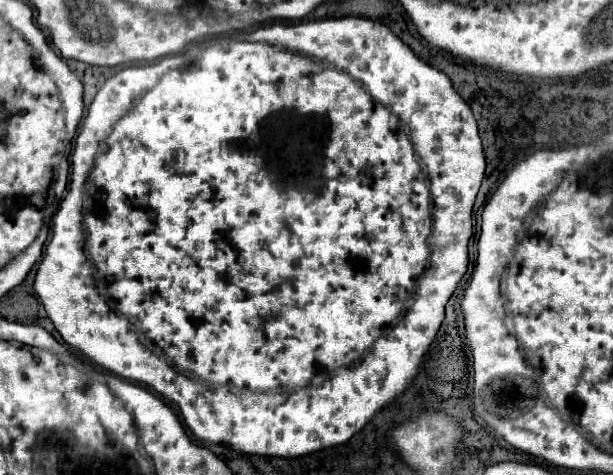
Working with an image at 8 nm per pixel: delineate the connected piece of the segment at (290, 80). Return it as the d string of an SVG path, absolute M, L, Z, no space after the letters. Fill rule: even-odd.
M360 16L324 18L324 20L308 20L308 22L298 21L301 20L283 22L270 21L262 24L255 24L247 29L235 30L225 35L206 37L204 41L188 44L179 54L168 55L152 63L129 63L116 66L117 68L122 68L122 70L104 82L104 86L98 90L94 102L92 102L92 106L90 106L90 110L88 110L88 116L86 116L84 122L82 122L80 134L78 134L76 144L74 144L74 154L72 154L70 190L66 192L64 200L60 202L60 210L58 210L56 216L54 216L52 240L50 240L50 244L46 246L46 254L44 254L42 262L40 262L38 272L36 272L36 278L34 278L34 290L36 290L36 294L40 296L40 300L42 300L44 308L46 308L48 318L54 322L56 330L60 332L62 340L64 340L68 346L80 350L84 356L88 356L92 362L96 362L98 366L106 368L108 372L112 372L112 374L116 374L116 376L122 376L122 378L126 378L126 380L132 380L132 382L146 384L146 386L150 386L156 394L160 394L164 400L168 400L168 402L172 402L172 404L178 404L180 414L182 414L182 418L184 418L184 424L188 426L188 430L190 430L198 440L202 440L202 442L212 442L212 444L228 444L228 446L232 446L236 452L244 452L244 454L254 454L254 456L280 456L280 458L298 458L298 456L306 456L306 454L312 454L312 452L318 452L318 450L324 450L324 448L332 448L332 446L346 444L356 432L360 432L360 430L374 418L374 414L376 414L378 410L382 410L386 404L390 404L394 398L398 398L400 394L404 394L404 392L410 388L412 380L416 378L416 374L418 374L418 370L420 370L422 358L424 358L424 354L428 352L428 348L430 348L432 340L436 338L438 328L440 328L440 324L442 324L442 320L444 320L444 306L446 306L448 298L452 296L452 292L456 290L458 282L462 280L462 276L464 276L466 270L468 270L468 242L470 242L470 238L472 238L474 234L472 223L474 198L476 198L478 190L480 190L480 184L482 184L482 178L484 178L484 170L486 170L482 140L480 140L478 126L476 126L476 120L474 120L474 114L472 114L470 106L456 94L456 90L452 88L452 82L450 82L450 78L448 78L446 74L438 72L436 68L432 68L432 66L424 64L420 58L416 58L416 54L414 54L400 38L396 38L388 26L380 24L380 22L374 22L374 20L370 20L370 18L360 18ZM324 60L328 60L330 64L334 64L334 66L340 68L340 70L346 70L348 74L352 74L352 78L350 78L348 74L336 70L336 68L330 68L329 65L325 64ZM362 82L364 82L364 86L368 88L368 92L370 92L372 96L364 90ZM378 102L384 102L384 104L392 106L392 110L396 110L396 114L400 116L400 118L404 118L404 122L408 122L408 126L412 126L412 142L416 142L416 154L420 154L420 160L424 162L424 166L428 166L428 176L432 178L430 179L430 188L428 188L428 176L422 172L422 168L420 168L420 164L418 164L418 160L416 160L416 156L414 156L414 148L412 148L412 142L410 142L410 138L408 138L408 126L406 126L404 122L400 122L400 120L390 112L390 108L386 108L386 106L382 106L382 104L378 104ZM430 192L432 194L431 200L434 203L432 214L434 226L432 226L432 218L430 218ZM80 202L82 202L82 224L86 226L86 230L84 230L84 226L82 226L82 230L80 230ZM86 242L88 242L92 266L88 266L88 260L86 260L86 256L84 256L84 244L86 244ZM418 276L422 276L422 278L420 278L420 284L418 284L418 292L416 292L414 304L410 306L410 310L406 312L406 316L400 318L400 322L390 330L390 334L380 338L380 334L384 334L384 330L386 330L388 326L392 326L392 322L402 314L404 304L408 302L408 298L410 298L412 292L414 292L414 286L416 286L416 282L418 282ZM96 278L98 278L98 284L100 284L100 288L102 288L102 292L104 292L104 298L102 298L102 296L98 294L98 290L96 290ZM370 346L372 346L372 350L368 350L364 358L362 358L360 362L356 362L356 360L364 354L364 350L370 348ZM165 356L176 366L176 368L168 362ZM320 370L336 371L332 372L333 374L330 373L330 377L327 378L322 386L308 386L312 385L311 380L314 378L314 374L318 374Z

